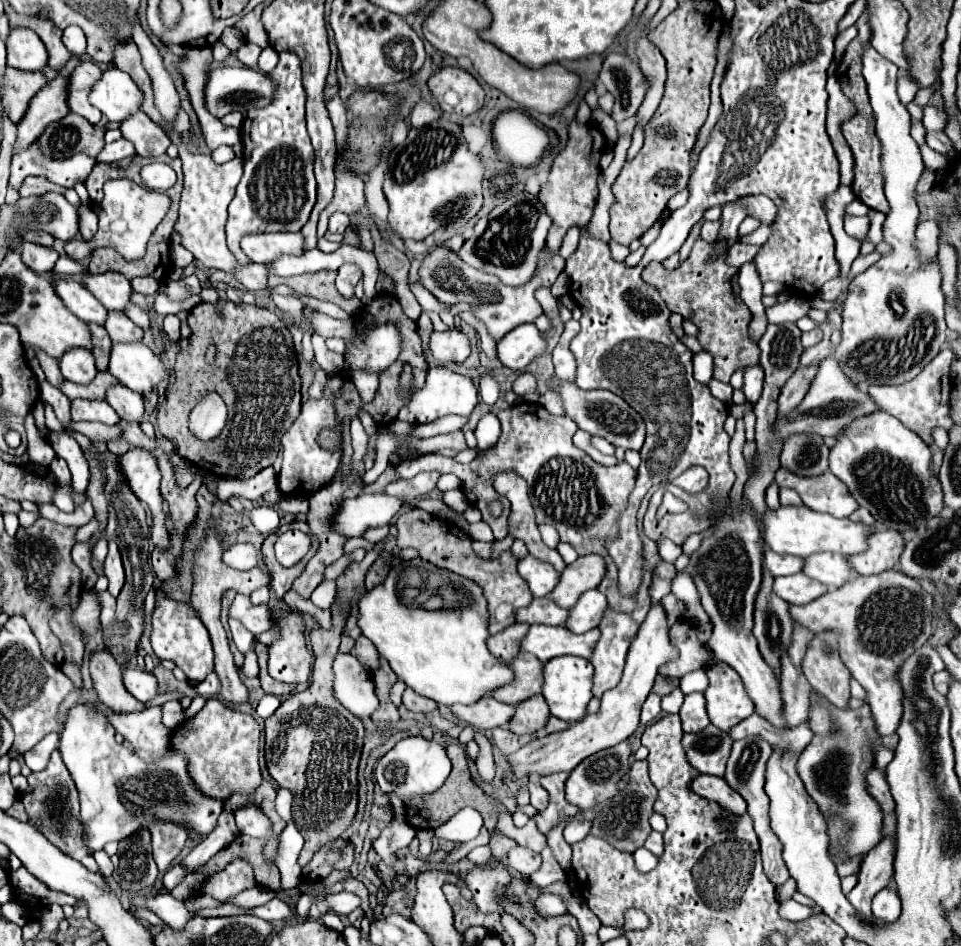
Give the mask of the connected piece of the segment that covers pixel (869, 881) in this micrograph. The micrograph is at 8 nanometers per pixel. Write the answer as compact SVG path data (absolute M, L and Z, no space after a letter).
M886 836L878 842L878 846L874 846L866 854L866 858L860 866L858 884L848 894L848 900L858 910L858 916L866 922L878 922L870 912L870 904L872 904L872 898L876 896L876 892L880 892L882 888L892 884L894 858L896 858L896 842L894 842L894 838Z

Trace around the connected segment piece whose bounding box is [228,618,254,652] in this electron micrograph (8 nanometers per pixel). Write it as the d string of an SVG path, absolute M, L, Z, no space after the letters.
M228 618L228 624L230 624L230 632L232 632L232 640L236 644L236 648L240 652L246 652L252 644L252 634L244 628L244 624L240 620L234 620L234 618Z

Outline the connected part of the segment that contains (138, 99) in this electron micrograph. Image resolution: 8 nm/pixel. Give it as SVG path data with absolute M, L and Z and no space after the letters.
M118 68L104 70L102 78L90 92L90 102L94 102L94 106L110 122L118 124L136 114L142 106L142 100L144 92L132 82L132 78L126 72Z

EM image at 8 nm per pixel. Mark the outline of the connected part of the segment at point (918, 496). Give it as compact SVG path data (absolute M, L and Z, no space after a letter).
M882 410L854 420L830 450L830 472L848 486L856 502L870 510L880 524L898 532L924 528L944 508L942 486L930 466L932 452L922 438Z

